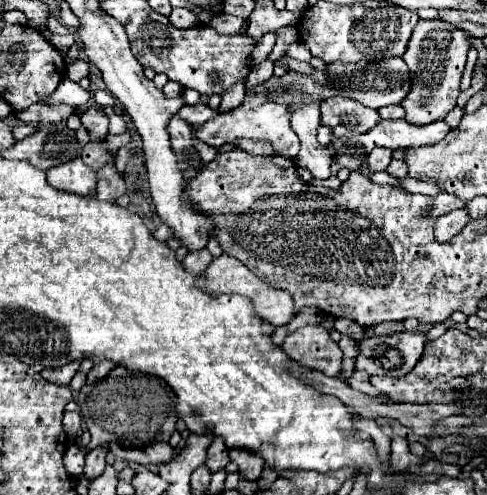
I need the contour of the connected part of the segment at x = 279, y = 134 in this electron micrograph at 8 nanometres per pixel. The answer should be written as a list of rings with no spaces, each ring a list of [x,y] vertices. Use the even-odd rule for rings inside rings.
[[[271,77],[269,81],[265,81],[263,85],[255,87],[251,93],[283,93],[283,105],[281,103],[273,103],[273,101],[261,101],[259,97],[255,95],[247,95],[245,101],[225,113],[225,115],[217,115],[209,121],[205,121],[203,125],[197,125],[195,127],[195,137],[207,145],[213,145],[213,147],[221,147],[225,143],[231,143],[235,139],[265,139],[269,143],[273,143],[275,147],[275,153],[279,155],[285,155],[285,157],[297,157],[297,151],[299,151],[299,139],[297,135],[293,133],[291,125],[289,125],[289,101],[291,101],[291,85],[281,79],[281,77]]]

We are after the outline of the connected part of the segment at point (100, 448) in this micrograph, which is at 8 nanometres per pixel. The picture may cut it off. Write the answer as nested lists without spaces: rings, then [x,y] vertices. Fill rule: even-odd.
[[[97,445],[95,449],[87,451],[85,453],[85,477],[93,479],[93,477],[99,477],[107,465],[105,457],[107,457],[107,451],[109,451],[109,445]]]

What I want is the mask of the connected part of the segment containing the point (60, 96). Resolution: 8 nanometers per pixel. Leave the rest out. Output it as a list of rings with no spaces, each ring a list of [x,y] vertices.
[[[63,79],[59,83],[59,87],[55,89],[53,95],[49,95],[45,99],[47,105],[71,105],[71,107],[83,107],[87,105],[91,99],[91,93],[81,89],[77,83],[73,83],[71,79]]]

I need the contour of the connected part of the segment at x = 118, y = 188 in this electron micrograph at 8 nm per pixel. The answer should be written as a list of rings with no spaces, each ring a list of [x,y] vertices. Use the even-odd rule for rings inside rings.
[[[107,165],[107,167],[99,169],[97,173],[99,173],[99,183],[97,183],[97,197],[99,199],[115,201],[117,197],[121,197],[127,191],[123,175],[117,173],[117,169],[113,165]]]

